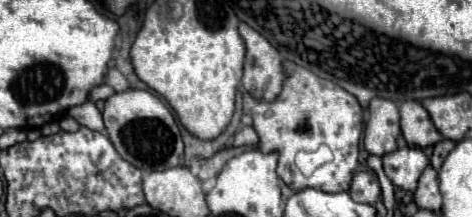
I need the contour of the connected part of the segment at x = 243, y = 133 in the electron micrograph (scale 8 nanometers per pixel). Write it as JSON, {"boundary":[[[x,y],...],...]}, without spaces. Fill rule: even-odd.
{"boundary":[[[243,127],[235,135],[235,145],[251,145],[251,147],[257,147],[259,145],[259,135],[255,133],[253,127]]]}

